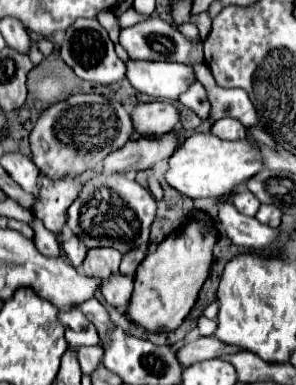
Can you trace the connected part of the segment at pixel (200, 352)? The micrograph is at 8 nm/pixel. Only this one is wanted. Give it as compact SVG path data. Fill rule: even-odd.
M210 335L210 337L200 337L196 341L182 341L176 343L178 347L178 359L184 367L190 367L196 361L204 361L204 359L214 359L214 357L222 357L228 353L238 353L242 349L232 347L228 343L222 343L218 337Z

